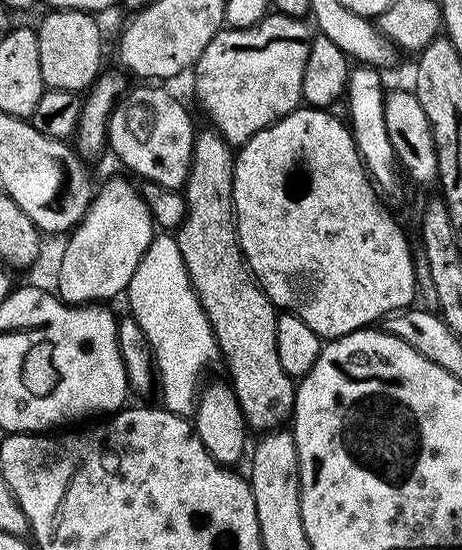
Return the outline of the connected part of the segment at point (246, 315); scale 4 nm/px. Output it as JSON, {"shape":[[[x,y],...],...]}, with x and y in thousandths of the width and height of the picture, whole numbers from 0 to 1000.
{"shape":[[[461,233],[431,235],[420,245],[416,298],[398,340],[403,391],[381,420],[390,465],[411,504],[416,524],[442,560],[472,622],[478,656],[489,656],[494,693],[506,704],[506,718],[532,758],[543,784],[591,785],[630,765],[636,751],[639,689],[615,676],[606,645],[597,642],[597,582],[604,565],[576,536],[541,487],[515,440],[515,405],[506,387],[506,291],[509,275]]]}

